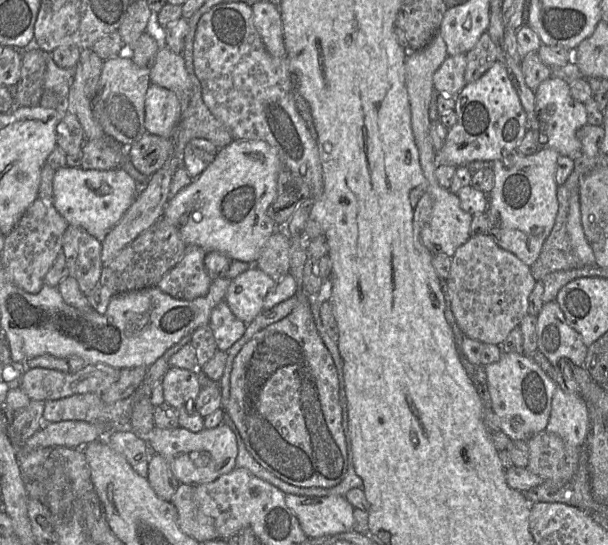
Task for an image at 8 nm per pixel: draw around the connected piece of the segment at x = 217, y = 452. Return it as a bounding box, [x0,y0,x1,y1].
[147,422,238,484]

